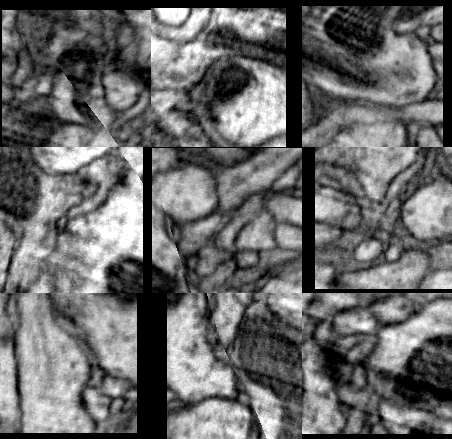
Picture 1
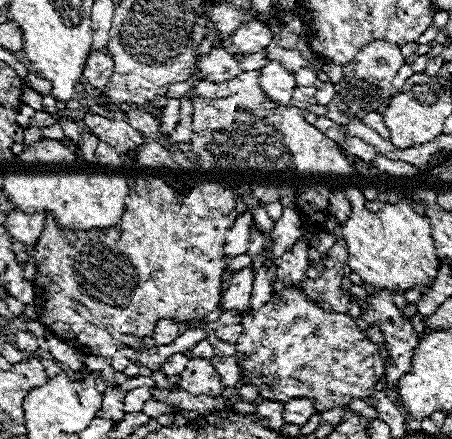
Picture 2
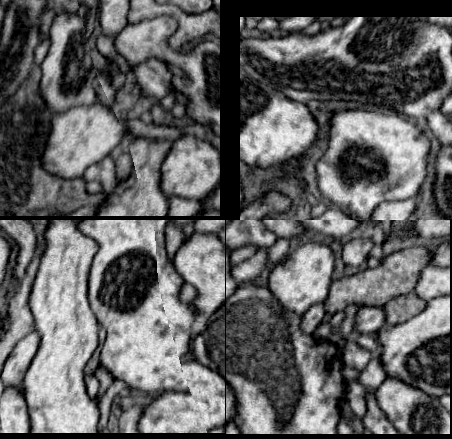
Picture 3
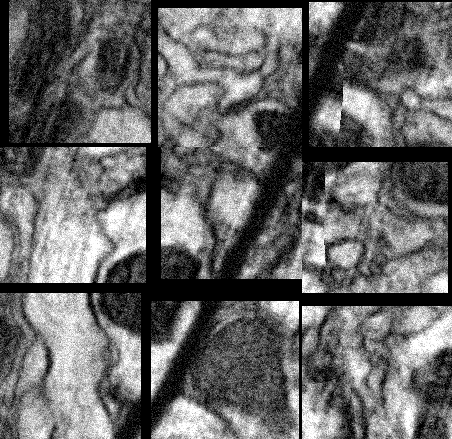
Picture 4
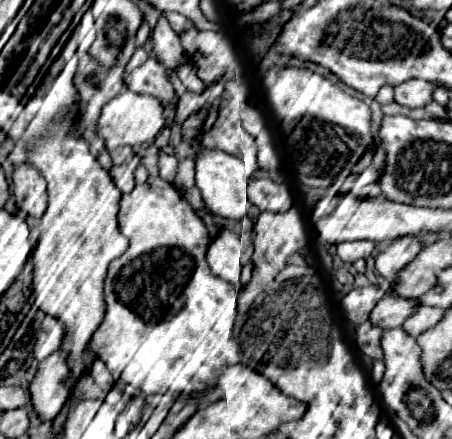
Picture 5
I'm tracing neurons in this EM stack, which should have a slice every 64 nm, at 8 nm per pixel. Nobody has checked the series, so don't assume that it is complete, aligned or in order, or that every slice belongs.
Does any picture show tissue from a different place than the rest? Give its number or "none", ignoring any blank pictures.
2

